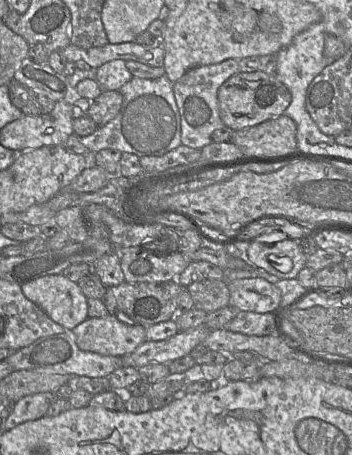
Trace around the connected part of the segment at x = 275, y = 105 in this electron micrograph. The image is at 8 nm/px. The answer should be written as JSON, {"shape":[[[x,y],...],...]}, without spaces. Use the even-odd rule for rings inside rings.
{"shape":[[[263,71],[239,72],[221,85],[218,102],[223,124],[233,131],[240,131],[284,114],[291,102],[291,95],[275,75]]]}

